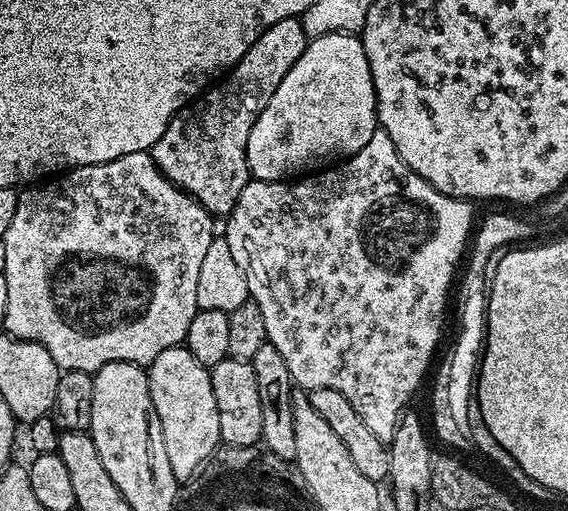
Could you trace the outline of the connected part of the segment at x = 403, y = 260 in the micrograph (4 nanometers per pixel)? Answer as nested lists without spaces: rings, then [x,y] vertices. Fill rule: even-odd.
[[[381,127],[375,129],[372,139],[368,139],[368,143],[364,143],[364,147],[360,147],[360,151],[356,151],[356,155],[346,158],[345,161],[335,164],[333,167],[327,167],[321,171],[315,172],[313,175],[302,175],[297,179],[288,181],[256,181],[251,179],[244,187],[244,191],[240,191],[240,199],[236,199],[236,207],[230,212],[230,216],[225,218],[224,236],[228,247],[232,247],[232,255],[236,259],[236,263],[240,263],[240,271],[244,271],[244,275],[248,279],[248,291],[250,292],[250,300],[256,302],[260,307],[260,312],[264,314],[264,331],[266,332],[267,342],[276,347],[276,351],[280,351],[280,356],[284,359],[284,363],[288,363],[288,375],[291,382],[297,388],[304,390],[319,389],[320,387],[332,387],[332,391],[340,391],[340,395],[344,395],[344,399],[348,399],[348,403],[352,403],[352,408],[356,410],[356,415],[360,415],[360,419],[364,419],[364,424],[376,435],[376,439],[389,443],[396,435],[396,427],[400,423],[402,414],[407,412],[410,400],[414,397],[414,392],[422,385],[422,380],[431,372],[430,360],[434,357],[434,348],[438,345],[438,340],[442,337],[442,316],[446,313],[446,296],[450,293],[450,284],[456,281],[456,273],[454,277],[454,268],[458,265],[458,260],[463,260],[464,250],[467,248],[468,242],[472,237],[472,226],[475,224],[474,213],[471,202],[461,201],[458,197],[449,197],[440,191],[436,191],[436,187],[432,187],[432,183],[428,183],[424,179],[420,179],[420,175],[416,175],[416,171],[412,171],[412,167],[408,167],[408,163],[404,163],[404,159],[400,159],[400,155],[396,151],[396,147],[392,143],[392,139],[388,139],[388,135]]]

